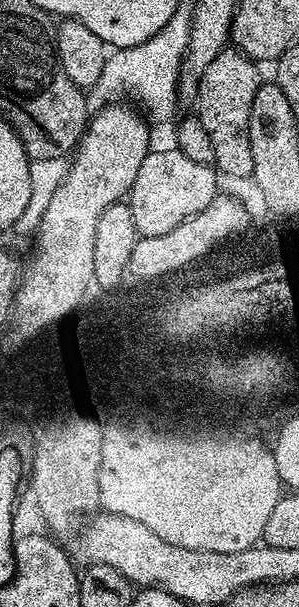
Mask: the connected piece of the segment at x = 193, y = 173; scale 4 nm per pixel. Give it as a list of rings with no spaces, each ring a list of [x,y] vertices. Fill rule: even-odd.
[[[151,150],[143,158],[143,166],[139,166],[139,174],[135,174],[135,182],[129,191],[127,203],[137,227],[138,237],[162,236],[175,230],[175,226],[179,226],[184,220],[199,215],[214,196],[218,195],[218,173],[210,165],[191,162],[187,154],[179,150],[172,151]]]

